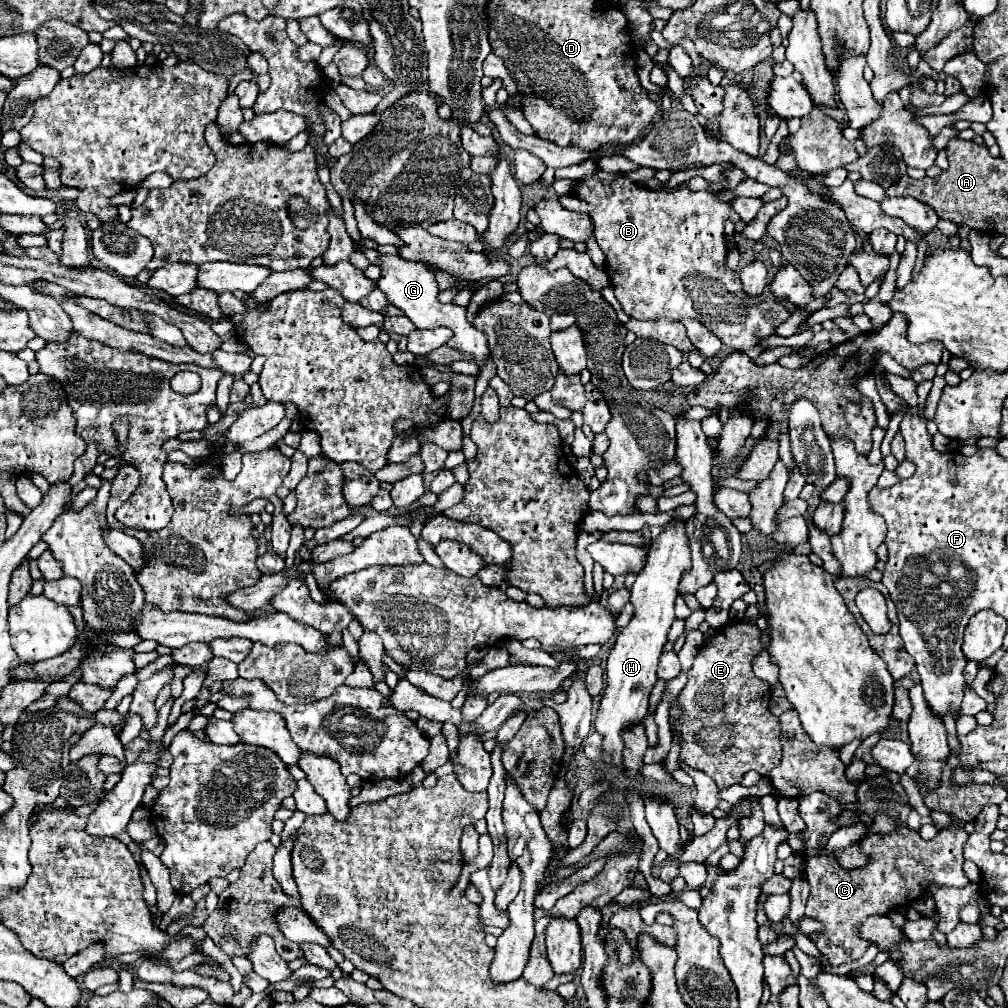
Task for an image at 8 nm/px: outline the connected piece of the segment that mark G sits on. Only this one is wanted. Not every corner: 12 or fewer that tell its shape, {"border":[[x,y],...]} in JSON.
{"border":[[382,254],[378,288],[416,328],[446,326],[448,346],[490,354],[466,308],[440,304],[424,264]]}

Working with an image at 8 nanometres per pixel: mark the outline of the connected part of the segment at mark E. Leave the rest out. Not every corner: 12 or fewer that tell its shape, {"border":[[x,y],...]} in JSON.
{"border":[[756,624],[700,648],[676,732],[720,790],[780,764]]}

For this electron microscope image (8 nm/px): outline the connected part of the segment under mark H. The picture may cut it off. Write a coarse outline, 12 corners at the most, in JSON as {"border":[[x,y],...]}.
{"border":[[672,518],[632,584],[636,612],[606,664],[594,720],[622,768],[622,730],[644,720],[690,566]]}

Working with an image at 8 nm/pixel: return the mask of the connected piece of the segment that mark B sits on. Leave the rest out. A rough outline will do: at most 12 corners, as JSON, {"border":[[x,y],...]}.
{"border":[[596,170],[574,194],[622,310],[748,350],[788,320],[726,268],[718,194]]}

